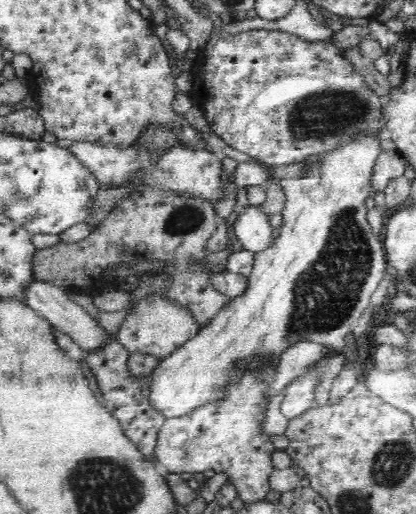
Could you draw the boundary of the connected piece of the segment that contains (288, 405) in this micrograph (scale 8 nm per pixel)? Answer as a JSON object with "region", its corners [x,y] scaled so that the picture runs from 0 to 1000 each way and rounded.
{"region":[[[752,704],[728,730],[714,732],[688,753],[673,800],[695,815],[714,813],[755,788],[755,767],[769,745],[769,710]]]}

